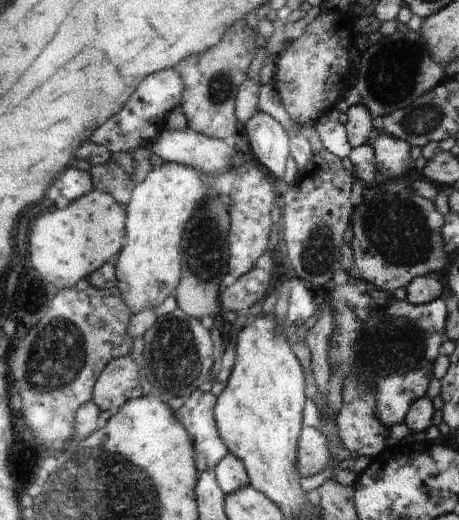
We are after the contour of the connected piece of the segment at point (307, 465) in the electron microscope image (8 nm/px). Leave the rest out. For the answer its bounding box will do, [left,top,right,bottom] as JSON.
[299,427,329,477]

